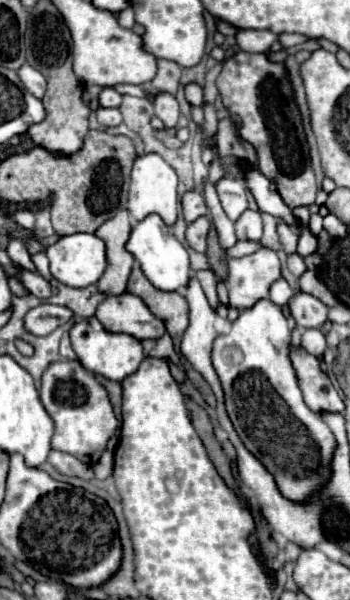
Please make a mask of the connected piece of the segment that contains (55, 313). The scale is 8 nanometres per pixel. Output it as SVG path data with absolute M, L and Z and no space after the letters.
M44 303L28 311L28 315L24 317L24 325L34 335L48 335L56 327L68 323L72 317L74 317L74 311L70 311L68 307Z

